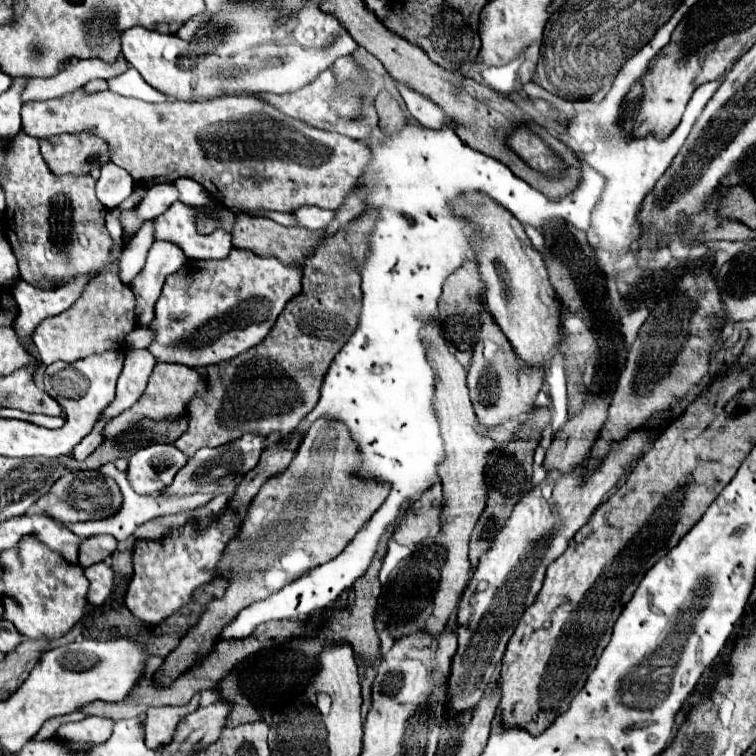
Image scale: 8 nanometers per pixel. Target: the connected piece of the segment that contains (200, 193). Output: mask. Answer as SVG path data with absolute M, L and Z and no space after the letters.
M181 177L174 182L179 192L179 200L193 207L202 207L212 200L208 192L193 179Z

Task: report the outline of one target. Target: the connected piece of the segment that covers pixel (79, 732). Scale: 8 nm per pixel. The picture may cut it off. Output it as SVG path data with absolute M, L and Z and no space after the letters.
M86 717L78 723L66 723L56 729L54 737L60 741L66 741L68 745L80 745L80 747L94 747L110 739L112 735L112 719L104 717Z

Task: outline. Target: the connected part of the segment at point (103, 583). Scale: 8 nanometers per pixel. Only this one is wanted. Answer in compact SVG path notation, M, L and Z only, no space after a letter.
M102 561L85 568L84 575L90 581L88 601L96 607L104 605L112 597L112 591L114 591L114 579L116 579L114 568Z

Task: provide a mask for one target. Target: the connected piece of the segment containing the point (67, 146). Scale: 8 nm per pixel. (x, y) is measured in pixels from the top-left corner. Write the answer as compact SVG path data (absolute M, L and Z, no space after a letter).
M64 133L64 135L40 139L40 153L54 175L88 175L88 173L96 173L100 165L110 161L108 145L104 141L98 141L96 137L86 137L86 133L80 135Z

